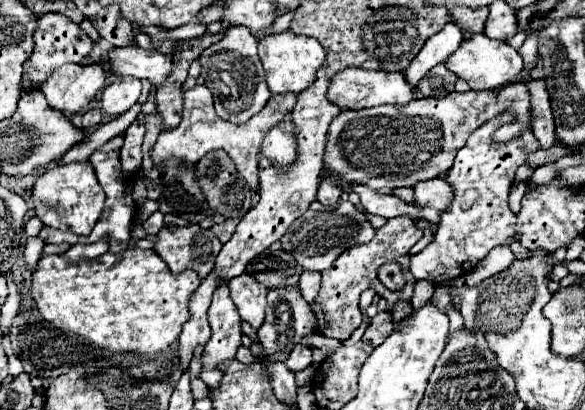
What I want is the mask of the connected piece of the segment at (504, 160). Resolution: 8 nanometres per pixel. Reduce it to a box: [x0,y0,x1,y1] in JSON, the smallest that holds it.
[411,111,539,285]

